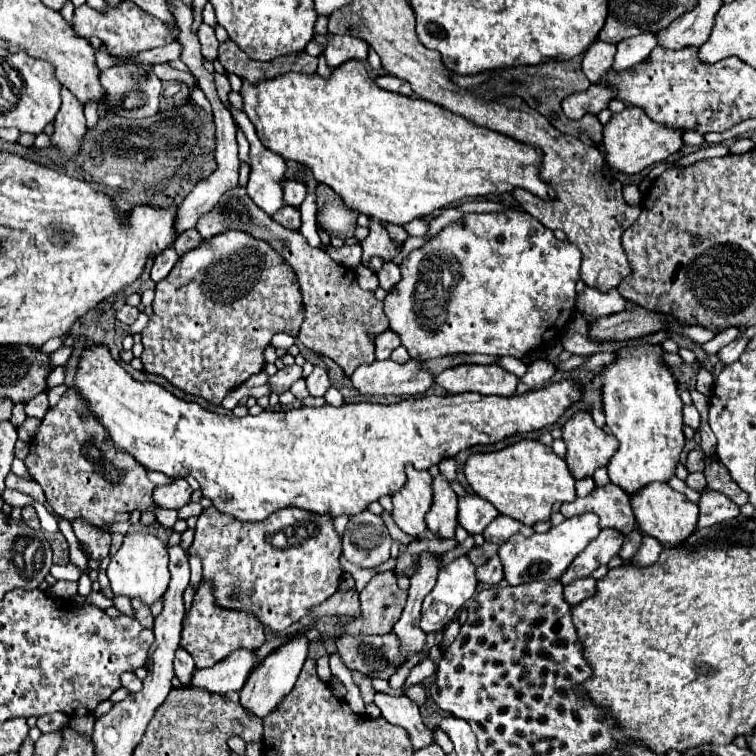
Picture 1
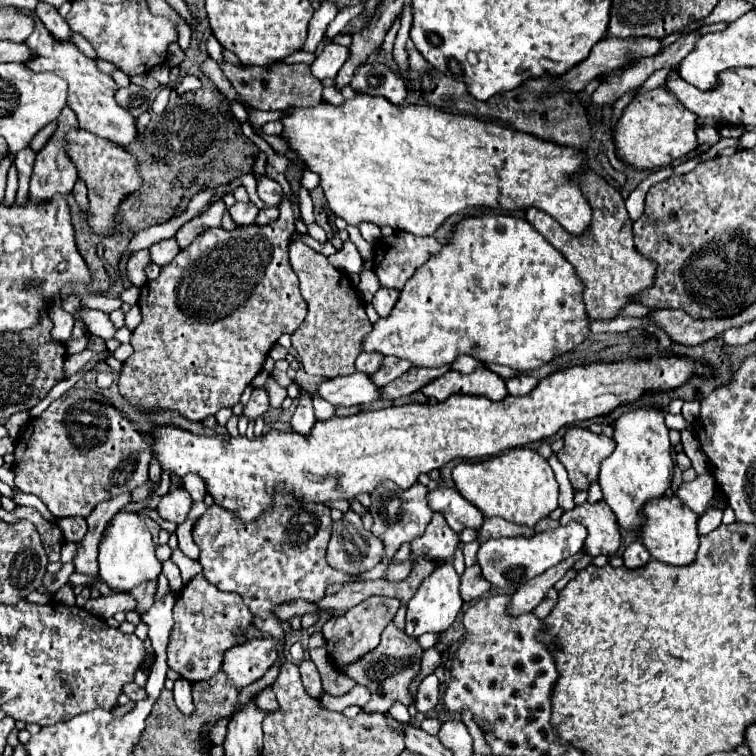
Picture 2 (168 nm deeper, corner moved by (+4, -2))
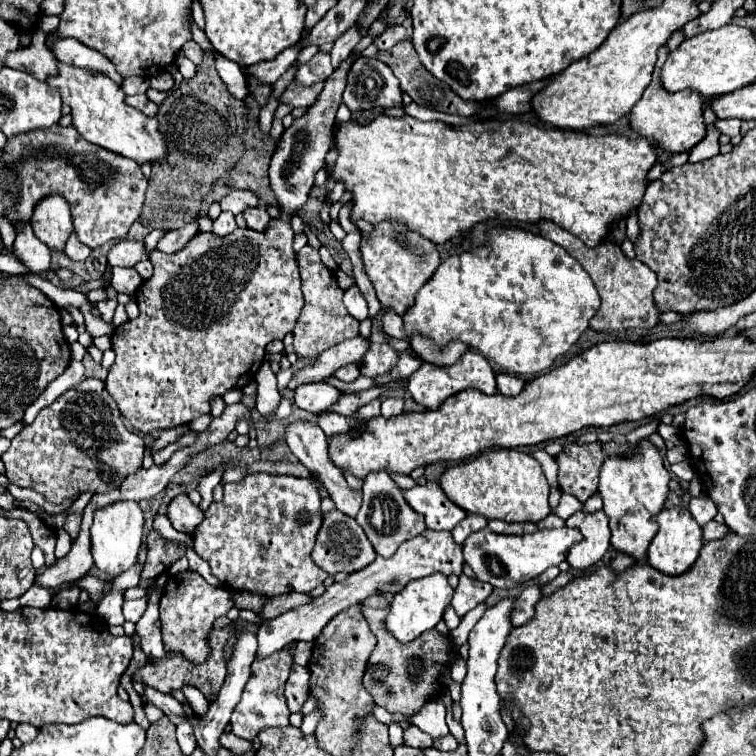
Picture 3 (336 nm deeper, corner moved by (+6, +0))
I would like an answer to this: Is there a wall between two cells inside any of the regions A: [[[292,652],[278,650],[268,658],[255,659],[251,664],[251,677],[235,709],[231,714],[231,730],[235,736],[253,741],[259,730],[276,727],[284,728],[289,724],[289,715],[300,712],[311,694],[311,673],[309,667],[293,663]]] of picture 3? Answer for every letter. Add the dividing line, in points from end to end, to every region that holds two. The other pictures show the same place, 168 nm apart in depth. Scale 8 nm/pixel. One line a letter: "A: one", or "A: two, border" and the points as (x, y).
A: two, border (293, 663), (283, 691), (286, 704), (291, 712)

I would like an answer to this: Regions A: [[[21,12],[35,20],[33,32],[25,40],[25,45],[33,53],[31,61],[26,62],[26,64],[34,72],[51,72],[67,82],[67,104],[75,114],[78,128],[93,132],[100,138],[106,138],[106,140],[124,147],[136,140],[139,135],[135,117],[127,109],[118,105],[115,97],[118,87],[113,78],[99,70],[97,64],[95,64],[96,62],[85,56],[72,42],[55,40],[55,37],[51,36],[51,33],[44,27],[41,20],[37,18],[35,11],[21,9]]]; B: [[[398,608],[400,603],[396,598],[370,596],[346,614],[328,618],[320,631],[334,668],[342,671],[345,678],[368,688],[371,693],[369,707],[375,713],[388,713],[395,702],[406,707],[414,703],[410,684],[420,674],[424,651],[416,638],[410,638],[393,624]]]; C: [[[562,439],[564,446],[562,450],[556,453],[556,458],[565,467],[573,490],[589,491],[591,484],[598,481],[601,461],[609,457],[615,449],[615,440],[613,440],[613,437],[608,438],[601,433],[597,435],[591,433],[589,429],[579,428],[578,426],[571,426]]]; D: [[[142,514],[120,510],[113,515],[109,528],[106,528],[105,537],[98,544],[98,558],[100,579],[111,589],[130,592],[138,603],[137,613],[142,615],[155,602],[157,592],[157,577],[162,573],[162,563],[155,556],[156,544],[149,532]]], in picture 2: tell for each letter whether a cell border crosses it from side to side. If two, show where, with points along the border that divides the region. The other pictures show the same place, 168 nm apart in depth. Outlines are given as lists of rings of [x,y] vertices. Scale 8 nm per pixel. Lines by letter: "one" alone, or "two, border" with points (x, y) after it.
A: one
B: two, border (392, 621), (382, 630), (376, 646), (342, 671)
C: one
D: two, border (156, 579), (139, 583), (129, 591)

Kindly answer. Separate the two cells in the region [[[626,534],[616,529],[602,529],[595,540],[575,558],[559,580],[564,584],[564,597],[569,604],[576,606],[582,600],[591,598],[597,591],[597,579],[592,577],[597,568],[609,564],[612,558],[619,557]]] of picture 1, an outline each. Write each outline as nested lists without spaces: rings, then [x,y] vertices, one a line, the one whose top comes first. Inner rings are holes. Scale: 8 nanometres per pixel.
[[[602,529],[599,536],[578,554],[572,566],[568,566],[563,575],[560,575],[561,583],[567,585],[592,576],[597,568],[609,564],[612,558],[619,557],[625,537],[626,534],[620,533],[619,530]]]
[[[592,576],[564,585],[564,597],[569,604],[576,606],[582,600],[591,598],[597,591],[597,579]]]

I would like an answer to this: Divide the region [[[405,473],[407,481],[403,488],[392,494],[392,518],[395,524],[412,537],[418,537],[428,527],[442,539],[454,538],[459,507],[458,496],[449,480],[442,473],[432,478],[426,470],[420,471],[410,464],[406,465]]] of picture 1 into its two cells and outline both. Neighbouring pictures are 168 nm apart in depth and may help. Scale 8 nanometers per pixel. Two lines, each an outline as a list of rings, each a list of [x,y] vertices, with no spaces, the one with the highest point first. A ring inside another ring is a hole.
[[[406,465],[407,481],[403,488],[392,494],[392,518],[395,524],[412,537],[426,530],[425,514],[432,503],[431,474]]]
[[[442,473],[437,474],[432,482],[432,503],[424,516],[426,527],[442,539],[455,536],[458,524],[458,496],[453,491],[449,480]]]

